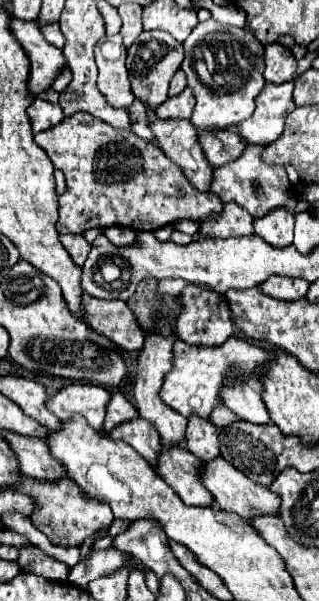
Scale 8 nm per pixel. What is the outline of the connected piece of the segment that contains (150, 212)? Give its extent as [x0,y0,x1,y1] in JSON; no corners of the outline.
[35,112,223,234]

